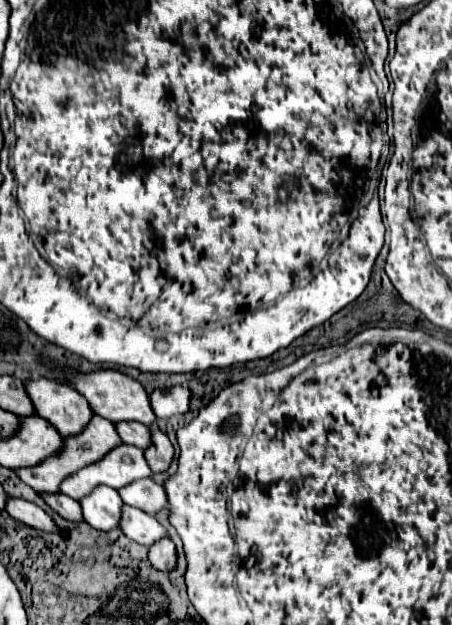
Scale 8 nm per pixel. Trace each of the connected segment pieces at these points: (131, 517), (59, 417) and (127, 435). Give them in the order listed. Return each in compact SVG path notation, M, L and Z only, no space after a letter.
M122 506L120 530L124 532L124 536L128 536L130 540L134 540L142 546L150 546L158 538L168 536L166 530L156 522L154 516L146 514L138 508L132 508L132 506Z
M30 378L24 386L36 414L48 420L62 436L76 434L94 416L88 402L66 384L48 378Z
M118 422L114 426L116 426L116 432L124 444L132 444L132 446L138 446L142 450L150 444L150 432L148 432L148 426L144 426L144 424L140 424L140 422Z

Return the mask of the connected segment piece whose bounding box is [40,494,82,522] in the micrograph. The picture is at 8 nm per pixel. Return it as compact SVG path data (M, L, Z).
M40 494L40 498L62 518L72 520L72 522L80 522L82 516L78 514L78 504L74 498L66 496L66 494Z

